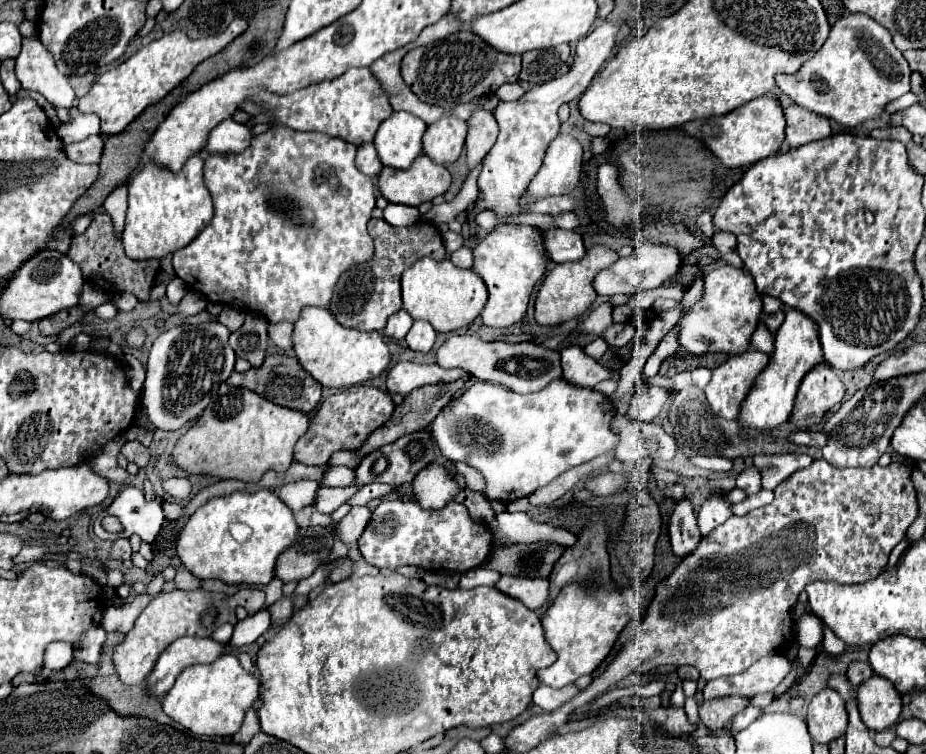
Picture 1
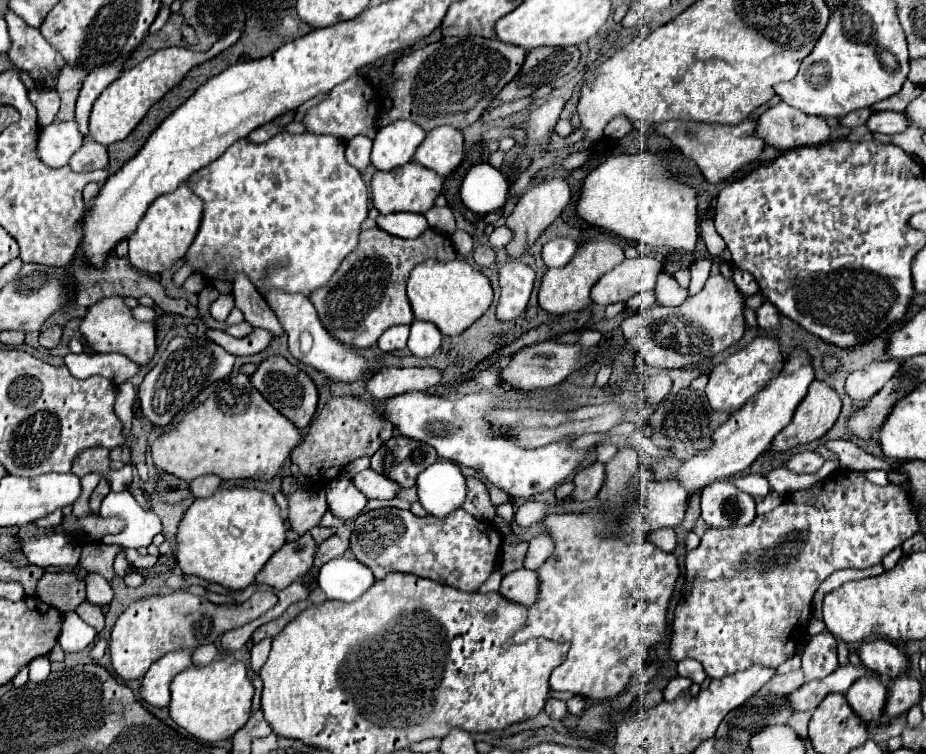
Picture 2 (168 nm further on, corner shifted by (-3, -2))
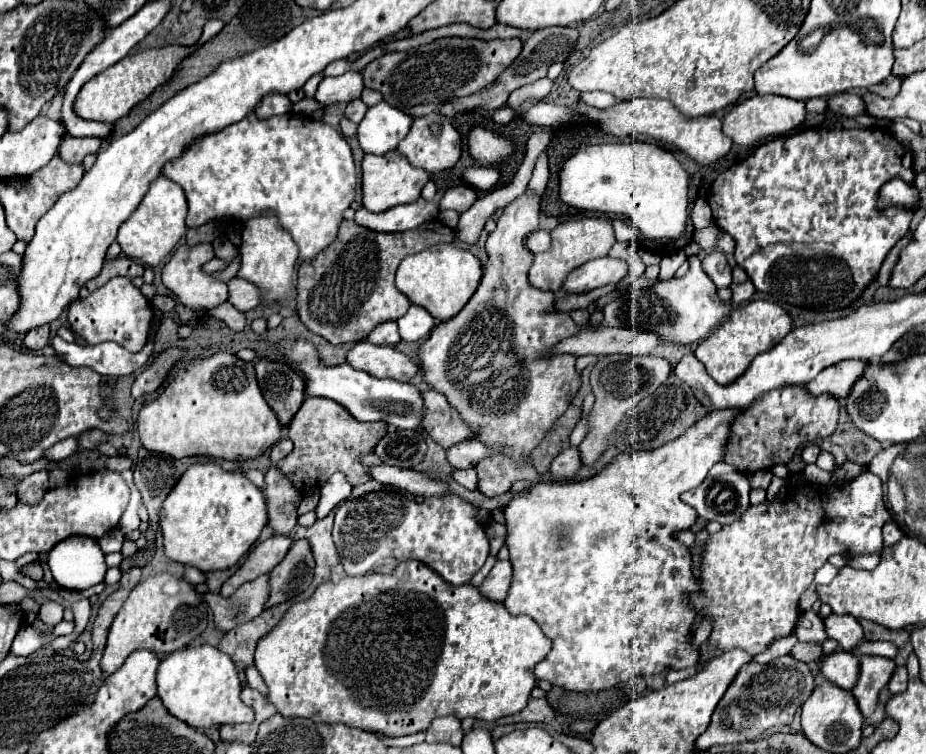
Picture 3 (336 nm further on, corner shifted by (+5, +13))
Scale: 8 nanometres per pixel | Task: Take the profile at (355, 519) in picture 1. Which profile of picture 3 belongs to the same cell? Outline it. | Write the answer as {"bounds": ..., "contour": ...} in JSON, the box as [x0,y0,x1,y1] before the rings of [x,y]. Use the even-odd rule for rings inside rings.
{"bounds":[266,539,314,607],"contour":[[[306,539],[294,541],[284,561],[270,573],[270,599],[266,607],[292,599],[308,589],[314,575],[314,557]]]}

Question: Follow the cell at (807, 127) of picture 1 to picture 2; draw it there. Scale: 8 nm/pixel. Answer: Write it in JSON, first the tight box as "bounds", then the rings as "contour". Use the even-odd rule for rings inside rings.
{"bounds":[754,104,830,150],"contour":[[[778,104],[756,120],[754,134],[766,142],[766,146],[778,150],[790,150],[798,146],[818,146],[830,136],[830,126],[820,116],[804,114],[788,104]]]}

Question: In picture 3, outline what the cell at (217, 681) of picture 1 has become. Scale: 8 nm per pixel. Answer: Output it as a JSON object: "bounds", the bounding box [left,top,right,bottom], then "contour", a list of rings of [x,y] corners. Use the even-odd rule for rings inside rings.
{"bounds":[156,645,254,729],"contour":[[[196,645],[166,655],[156,673],[158,697],[164,707],[180,721],[190,723],[196,729],[206,729],[224,723],[250,723],[254,721],[252,707],[246,707],[240,699],[242,681],[230,655],[212,645]]]}

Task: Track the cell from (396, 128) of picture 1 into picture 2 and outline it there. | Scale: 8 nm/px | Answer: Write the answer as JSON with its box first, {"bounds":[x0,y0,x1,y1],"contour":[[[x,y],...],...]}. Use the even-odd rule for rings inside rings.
{"bounds":[370,120,426,170],"contour":[[[396,120],[376,132],[370,162],[376,170],[394,170],[412,160],[424,136],[426,132],[418,124],[410,120]]]}

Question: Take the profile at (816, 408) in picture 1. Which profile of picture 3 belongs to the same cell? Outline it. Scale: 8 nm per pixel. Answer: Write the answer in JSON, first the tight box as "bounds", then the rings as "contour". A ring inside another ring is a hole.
{"bounds":[726,385,840,473],"contour":[[[804,385],[802,389],[774,389],[774,393],[758,397],[754,405],[736,417],[732,437],[726,447],[726,463],[736,465],[742,473],[754,473],[776,463],[788,463],[798,447],[816,439],[826,439],[836,431],[838,411],[840,407],[836,397],[826,393],[812,395]]]}

